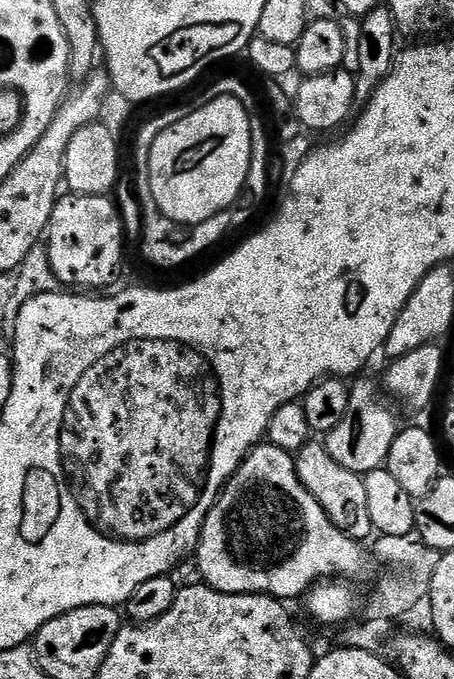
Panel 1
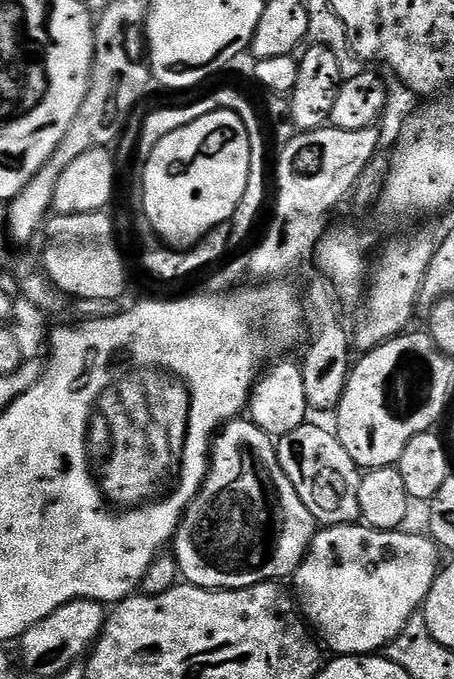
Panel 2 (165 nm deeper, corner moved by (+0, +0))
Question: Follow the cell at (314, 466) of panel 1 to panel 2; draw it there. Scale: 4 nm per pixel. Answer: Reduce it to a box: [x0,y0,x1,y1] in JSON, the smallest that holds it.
[275,422,362,528]

